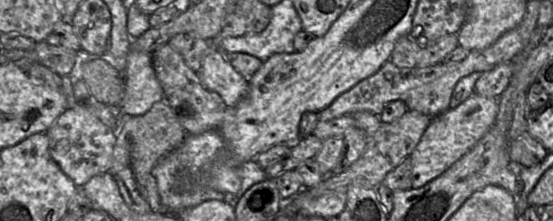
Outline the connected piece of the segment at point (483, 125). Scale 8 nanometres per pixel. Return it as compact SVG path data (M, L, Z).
M472 94L456 108L434 117L420 141L409 155L412 165L412 187L420 188L440 176L466 154L496 122L497 98Z

